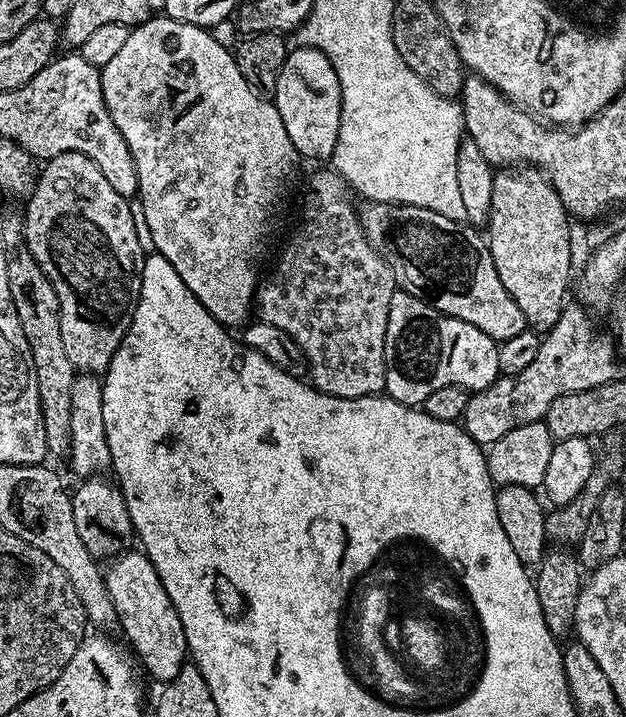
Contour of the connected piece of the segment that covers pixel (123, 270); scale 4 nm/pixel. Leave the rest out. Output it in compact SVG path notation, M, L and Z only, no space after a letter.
M63 152L47 161L39 169L36 187L33 188L31 196L27 197L26 204L28 204L28 209L22 212L22 244L27 252L36 259L38 266L46 274L46 278L50 278L50 282L54 286L54 294L58 294L62 342L66 345L66 354L70 358L73 369L84 374L103 374L108 371L110 362L130 326L136 303L140 297L140 275L144 269L146 253L142 250L142 246L138 246L138 233L134 230L134 217L131 213L130 203L125 196L118 194L118 190L114 190L114 186L110 186L110 182L106 182L106 174L102 174L102 170L98 170L98 166L89 156L77 152Z

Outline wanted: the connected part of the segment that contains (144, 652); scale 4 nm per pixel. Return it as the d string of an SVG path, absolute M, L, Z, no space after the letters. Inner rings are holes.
M125 551L109 563L112 565L103 573L106 590L110 590L114 610L118 610L119 631L124 631L132 643L131 651L139 667L159 682L167 682L186 667L189 659L182 618L178 618L178 610L174 610L174 602L170 602L170 594L166 594L166 586L162 586L162 578L158 578L150 558L143 551L132 551Z

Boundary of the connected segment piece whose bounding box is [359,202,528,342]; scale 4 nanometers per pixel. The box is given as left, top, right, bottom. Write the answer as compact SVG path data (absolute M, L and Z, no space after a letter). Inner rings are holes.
M368 202L359 209L360 224L364 228L366 238L378 250L378 254L390 266L399 291L409 292L414 298L424 300L434 310L447 316L458 318L462 322L470 322L497 342L506 338L514 338L528 328L522 310L518 310L518 302L510 298L506 286L502 286L502 278L498 278L498 270L494 266L494 258L488 249L487 239L480 236L479 231L469 230L457 221L446 218L446 214L438 214L422 206L409 204L378 204Z

